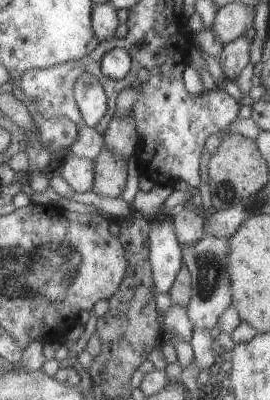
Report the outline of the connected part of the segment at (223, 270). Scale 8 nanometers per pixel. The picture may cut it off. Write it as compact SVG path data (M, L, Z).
M206 236L193 246L182 246L184 265L189 269L192 280L192 295L187 306L192 328L211 330L232 302L231 276L229 274L228 240Z

